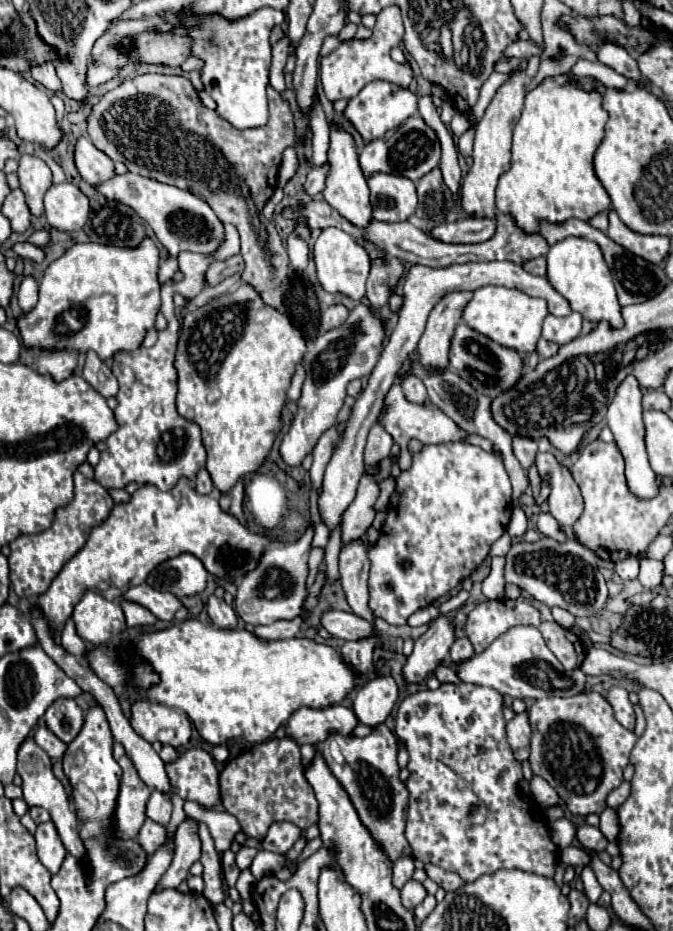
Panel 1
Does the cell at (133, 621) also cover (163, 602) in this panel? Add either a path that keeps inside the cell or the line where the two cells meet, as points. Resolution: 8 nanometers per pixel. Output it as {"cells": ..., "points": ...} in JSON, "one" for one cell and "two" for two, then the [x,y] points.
{"cells":"two","points":[[120,600],[137,603],[142,607],[146,607],[148,611],[151,611],[157,617],[157,620]]}

